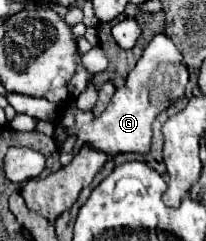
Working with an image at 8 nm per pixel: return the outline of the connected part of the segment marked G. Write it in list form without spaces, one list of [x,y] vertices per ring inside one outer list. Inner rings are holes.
[[[159,33],[143,51],[135,69],[129,73],[127,83],[115,91],[101,117],[93,117],[91,111],[79,111],[77,107],[69,105],[65,113],[59,115],[59,121],[55,125],[55,141],[63,143],[67,135],[77,135],[79,145],[91,145],[93,149],[107,155],[129,151],[147,153],[151,145],[151,123],[161,111],[165,111],[185,93],[187,81],[189,73],[181,61],[181,51],[167,35]]]

